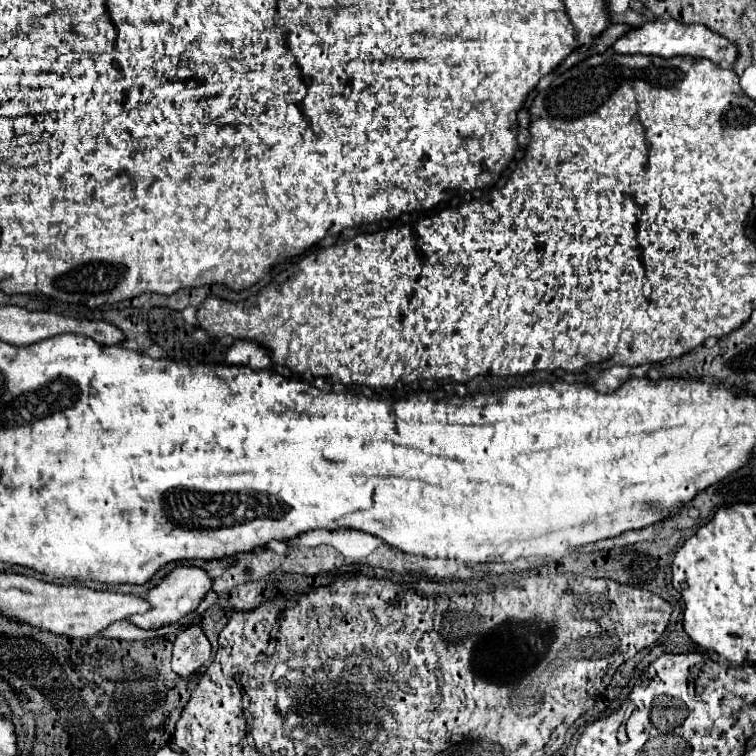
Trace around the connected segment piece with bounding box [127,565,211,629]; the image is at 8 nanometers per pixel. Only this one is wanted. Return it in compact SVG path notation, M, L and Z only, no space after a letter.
M179 565L175 567L173 571L169 571L159 585L155 585L153 589L149 589L143 599L149 603L149 611L143 613L143 615L131 615L127 617L127 621L135 627L141 627L141 629L159 629L163 625L169 625L169 623L175 623L177 619L185 617L187 613L195 611L201 597L211 589L211 579L209 575L199 569L199 567L191 567L191 565Z

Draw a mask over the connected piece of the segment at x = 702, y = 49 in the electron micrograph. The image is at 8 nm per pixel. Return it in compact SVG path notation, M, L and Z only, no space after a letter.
M649 21L641 27L629 29L625 35L621 35L613 45L611 51L615 51L617 55L657 55L657 57L705 57L711 59L717 65L727 65L731 67L735 57L737 57L737 49L731 41L727 41L725 37L709 31L705 25L687 25L687 23L679 23L679 21Z

